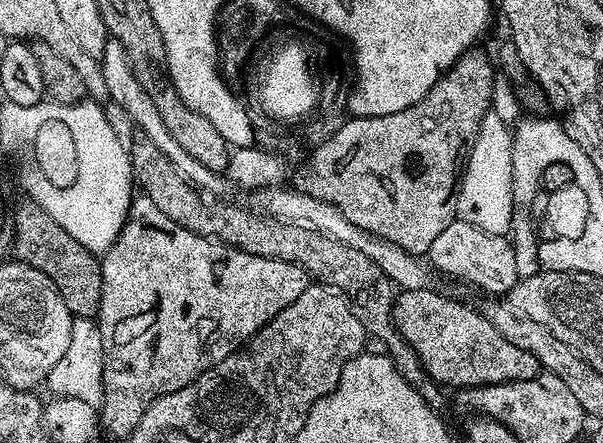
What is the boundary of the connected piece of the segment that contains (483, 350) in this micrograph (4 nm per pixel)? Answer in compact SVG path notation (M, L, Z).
M432 287L418 288L417 290L403 290L396 295L395 298L395 315L393 317L393 323L395 329L401 334L403 341L417 353L423 363L423 369L427 371L428 376L440 386L446 386L455 388L454 390L462 390L464 388L480 388L486 384L504 384L505 382L521 382L522 380L528 380L534 376L538 376L541 369L537 358L533 354L529 354L529 350L521 350L521 346L513 346L513 342L509 342L509 338L505 338L505 334L501 334L497 330L497 326L493 326L493 322L489 322L486 315L482 311L474 312L465 304L461 304L457 300L450 300L447 296L442 296L439 292L433 292Z

